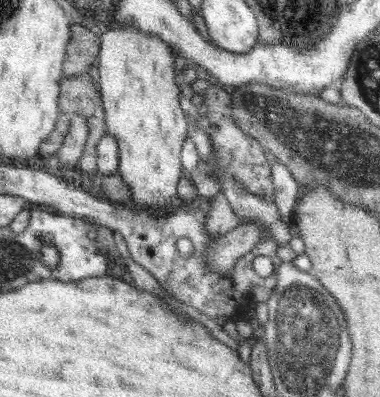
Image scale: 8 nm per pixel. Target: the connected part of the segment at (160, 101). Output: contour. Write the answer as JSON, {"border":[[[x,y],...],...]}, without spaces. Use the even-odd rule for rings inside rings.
{"border":[[[110,27],[106,33],[100,36],[101,46],[97,56],[98,74],[99,74],[99,93],[101,94],[101,100],[104,108],[104,121],[106,124],[105,133],[109,133],[116,138],[118,142],[118,169],[117,174],[122,178],[124,183],[129,185],[132,193],[132,202],[138,207],[143,206],[154,207],[158,205],[160,209],[164,207],[171,207],[172,200],[176,197],[177,185],[185,173],[183,165],[181,164],[181,150],[184,140],[187,138],[187,116],[182,112],[179,104],[179,95],[184,95],[180,88],[176,85],[176,73],[175,59],[172,48],[165,42],[162,41],[157,35],[145,35],[140,29],[134,29],[133,27]]]}

